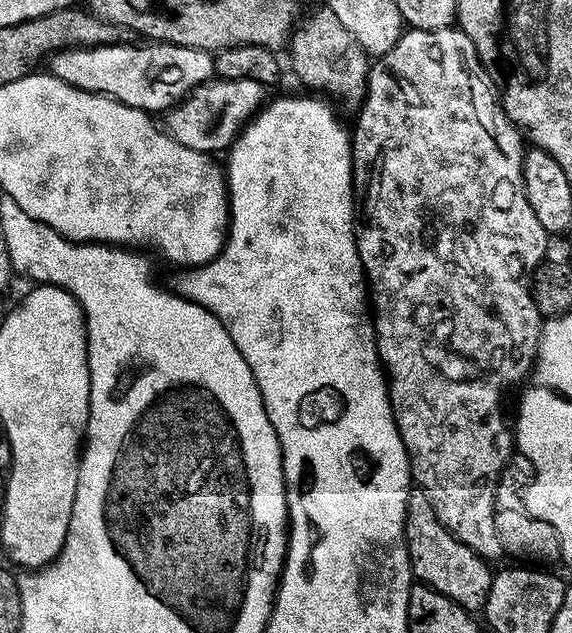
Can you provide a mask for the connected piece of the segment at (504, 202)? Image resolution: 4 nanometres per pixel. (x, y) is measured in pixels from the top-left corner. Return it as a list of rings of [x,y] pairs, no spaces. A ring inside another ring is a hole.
[[[450,27],[447,29],[409,29],[402,32],[399,40],[395,43],[395,47],[391,47],[391,51],[380,54],[369,66],[369,85],[365,88],[365,100],[361,103],[361,108],[356,114],[357,126],[352,126],[351,129],[351,144],[353,147],[353,187],[356,196],[359,200],[355,205],[355,213],[359,218],[359,228],[356,230],[357,235],[357,250],[359,251],[359,259],[361,266],[365,268],[365,279],[367,282],[367,293],[371,298],[371,316],[373,318],[373,327],[377,331],[377,353],[381,357],[381,364],[385,371],[385,376],[389,383],[389,402],[393,408],[393,418],[399,427],[399,435],[403,439],[403,447],[409,456],[409,472],[412,480],[416,482],[420,488],[424,489],[425,494],[429,497],[431,507],[435,511],[435,515],[439,519],[439,523],[443,523],[443,527],[447,527],[447,531],[451,535],[455,535],[455,539],[459,539],[467,547],[471,547],[471,551],[475,551],[479,556],[484,557],[486,561],[496,562],[497,556],[502,556],[502,548],[499,541],[499,534],[495,529],[495,507],[493,500],[496,495],[497,480],[500,479],[500,473],[503,471],[509,458],[515,452],[515,433],[505,422],[505,413],[501,410],[501,396],[505,393],[505,388],[512,381],[526,380],[527,374],[532,370],[534,361],[537,360],[537,344],[541,338],[541,326],[543,318],[539,310],[536,309],[535,303],[532,301],[530,293],[530,274],[536,270],[537,266],[546,260],[545,248],[548,247],[551,241],[550,234],[546,233],[543,224],[539,223],[536,218],[535,211],[531,209],[527,195],[524,191],[524,171],[522,165],[526,153],[526,146],[521,146],[523,142],[522,134],[519,132],[516,125],[510,121],[509,116],[503,111],[501,106],[500,96],[495,92],[494,86],[488,80],[476,81],[473,77],[486,76],[485,68],[481,65],[479,55],[475,51],[475,43],[471,43],[471,39],[467,39],[467,35],[459,27]]]

